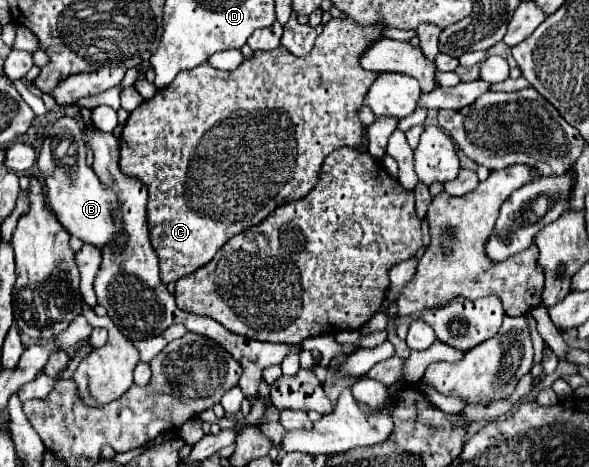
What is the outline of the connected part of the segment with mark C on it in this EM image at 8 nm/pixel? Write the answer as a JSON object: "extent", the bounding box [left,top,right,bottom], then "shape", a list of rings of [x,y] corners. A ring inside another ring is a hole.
{"extent":[120,16,388,284],"shape":[[[348,16],[346,18],[332,18],[328,24],[324,24],[324,28],[322,28],[320,36],[316,38],[316,44],[308,56],[302,56],[302,58],[292,56],[284,46],[280,46],[280,48],[270,50],[270,52],[256,50],[252,58],[246,58],[232,72],[214,70],[208,62],[204,62],[202,66],[198,66],[194,70],[184,70],[182,74],[178,74],[178,78],[174,78],[174,82],[170,86],[158,90],[154,98],[142,102],[130,114],[130,118],[122,130],[122,136],[120,136],[120,170],[122,170],[122,174],[144,182],[144,186],[148,188],[146,220],[148,220],[150,244],[152,244],[152,248],[160,260],[160,278],[164,284],[178,282],[178,278],[190,276],[200,266],[206,266],[214,258],[214,254],[224,246],[224,242],[228,242],[232,236],[258,226],[278,206],[302,200],[306,194],[310,194],[310,190],[314,190],[314,186],[318,184],[322,162],[330,152],[334,152],[342,146],[360,148],[364,126],[358,118],[358,108],[362,106],[366,90],[372,86],[372,82],[376,78],[374,72],[362,70],[360,58],[370,48],[370,44],[374,44],[374,40],[382,38],[382,32],[386,28],[388,26],[382,26],[382,22],[378,22],[378,26],[358,26],[358,22],[350,20]]]}

